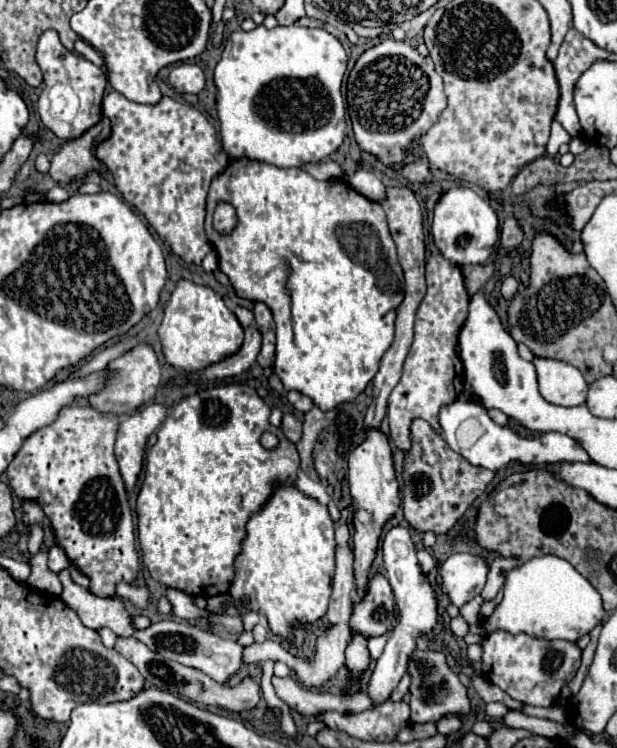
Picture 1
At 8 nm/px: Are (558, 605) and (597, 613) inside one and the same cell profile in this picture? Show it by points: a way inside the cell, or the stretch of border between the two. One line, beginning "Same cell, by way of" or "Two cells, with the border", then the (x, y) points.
Same cell, by way of (578, 606)

